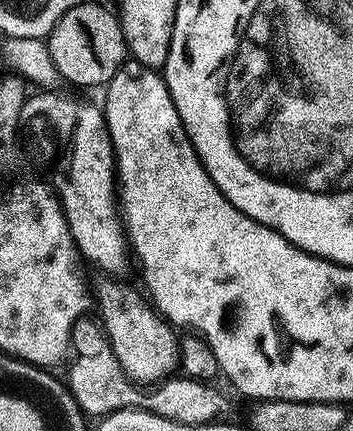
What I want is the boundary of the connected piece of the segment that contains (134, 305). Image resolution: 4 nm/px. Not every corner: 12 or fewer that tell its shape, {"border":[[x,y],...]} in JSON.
{"border":[[101,280],[91,296],[132,380],[174,371],[179,340],[131,285]]}

